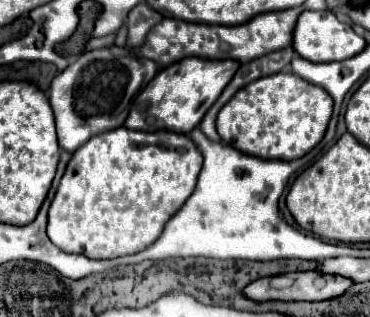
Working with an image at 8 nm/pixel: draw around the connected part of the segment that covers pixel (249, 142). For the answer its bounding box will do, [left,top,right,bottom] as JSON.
[216,72,332,160]

